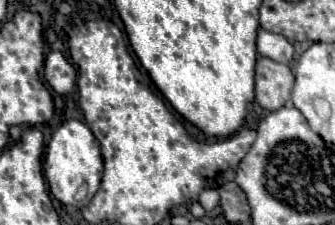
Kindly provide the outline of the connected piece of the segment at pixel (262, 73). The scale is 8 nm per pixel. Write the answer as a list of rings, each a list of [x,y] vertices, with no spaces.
[[[258,56],[256,62],[256,100],[266,110],[282,108],[294,86],[294,74],[288,64]]]

